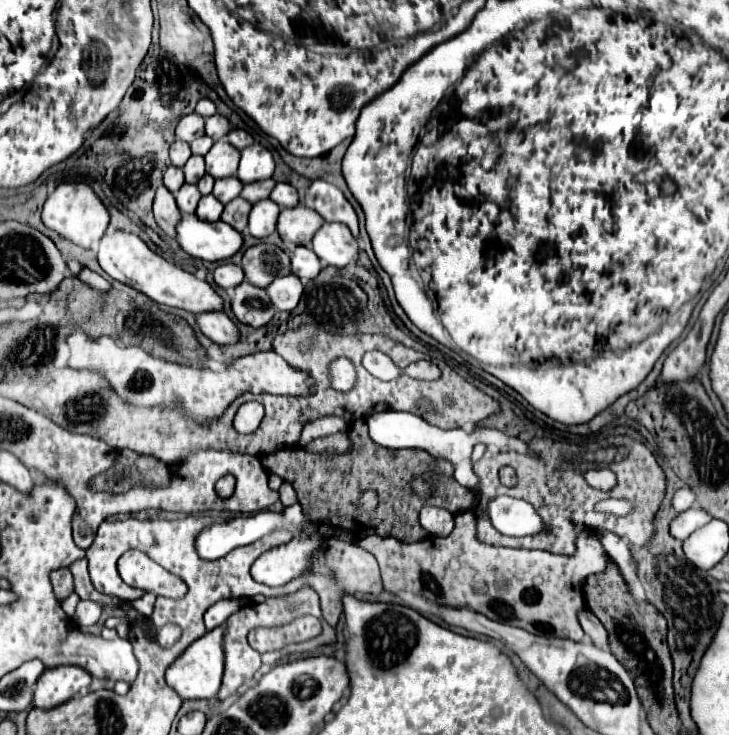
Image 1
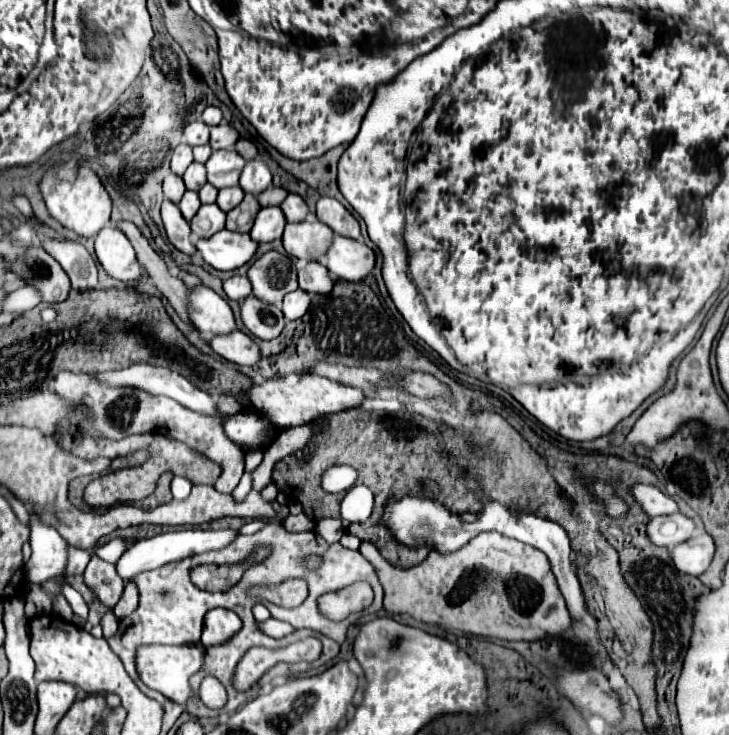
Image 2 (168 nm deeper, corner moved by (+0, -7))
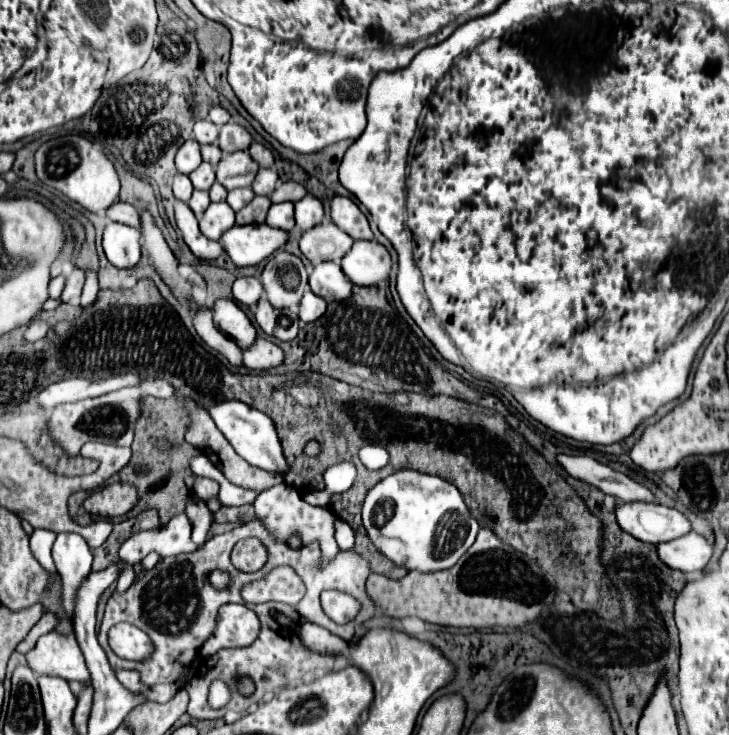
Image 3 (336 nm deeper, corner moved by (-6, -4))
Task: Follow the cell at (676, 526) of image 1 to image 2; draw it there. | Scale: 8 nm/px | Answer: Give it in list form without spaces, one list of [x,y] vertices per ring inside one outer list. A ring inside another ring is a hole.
[[[682,513],[652,517],[648,523],[648,539],[660,547],[676,547],[694,535],[694,521]]]

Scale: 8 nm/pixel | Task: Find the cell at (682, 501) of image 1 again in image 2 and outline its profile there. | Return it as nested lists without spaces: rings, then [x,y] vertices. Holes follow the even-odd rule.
[[[636,485],[634,487],[634,497],[636,501],[644,507],[644,511],[650,517],[658,517],[658,515],[672,515],[678,513],[678,503],[670,497],[664,495],[658,487],[648,487],[648,485]]]

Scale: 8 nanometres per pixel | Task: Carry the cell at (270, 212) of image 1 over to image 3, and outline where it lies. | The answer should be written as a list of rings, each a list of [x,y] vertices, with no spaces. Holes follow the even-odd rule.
[[[292,202],[272,204],[270,210],[268,210],[266,222],[268,222],[270,226],[276,226],[276,228],[292,230],[292,228],[294,228],[294,204],[292,204]]]

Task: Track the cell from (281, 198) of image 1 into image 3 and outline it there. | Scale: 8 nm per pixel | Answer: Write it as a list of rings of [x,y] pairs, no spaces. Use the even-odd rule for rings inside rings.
[[[312,194],[304,196],[300,202],[294,204],[296,206],[296,224],[302,228],[302,230],[310,230],[314,228],[316,224],[322,222],[324,218],[324,208],[322,208],[322,202],[318,198],[314,198]]]

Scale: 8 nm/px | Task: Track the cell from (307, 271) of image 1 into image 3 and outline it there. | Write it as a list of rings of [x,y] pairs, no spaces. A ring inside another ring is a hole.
[[[322,262],[310,276],[310,288],[326,302],[342,302],[352,296],[352,282],[344,276],[336,262]]]

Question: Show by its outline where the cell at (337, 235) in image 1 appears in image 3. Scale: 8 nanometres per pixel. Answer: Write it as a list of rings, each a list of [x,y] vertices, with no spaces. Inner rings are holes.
[[[358,240],[342,258],[342,270],[356,286],[378,286],[390,278],[392,258],[380,242]]]

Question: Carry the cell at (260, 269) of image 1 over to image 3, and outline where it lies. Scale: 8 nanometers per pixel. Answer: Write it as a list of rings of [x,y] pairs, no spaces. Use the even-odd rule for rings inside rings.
[[[284,250],[276,252],[268,260],[260,280],[268,302],[274,308],[298,306],[304,290],[308,288],[308,274],[302,260]]]

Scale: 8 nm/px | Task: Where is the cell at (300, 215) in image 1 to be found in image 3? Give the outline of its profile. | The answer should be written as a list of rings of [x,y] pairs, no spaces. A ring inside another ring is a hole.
[[[322,222],[316,228],[304,232],[300,238],[302,254],[316,264],[324,260],[340,262],[352,248],[352,244],[354,240],[346,232],[336,228],[334,222]]]

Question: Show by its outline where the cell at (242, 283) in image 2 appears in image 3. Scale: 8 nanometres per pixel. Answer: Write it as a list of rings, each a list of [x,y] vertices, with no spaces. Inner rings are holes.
[[[238,278],[234,282],[234,298],[244,306],[256,306],[262,298],[262,284],[258,278]]]

